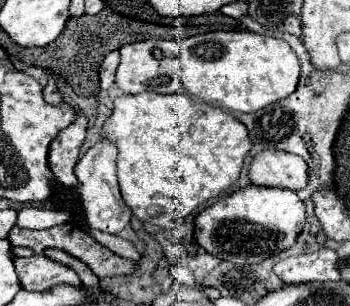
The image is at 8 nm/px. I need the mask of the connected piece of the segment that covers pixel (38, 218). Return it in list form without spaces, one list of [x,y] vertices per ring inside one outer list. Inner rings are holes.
[[[23,208],[19,210],[16,225],[29,229],[48,229],[69,220],[69,212],[63,210],[41,210],[41,208]]]

